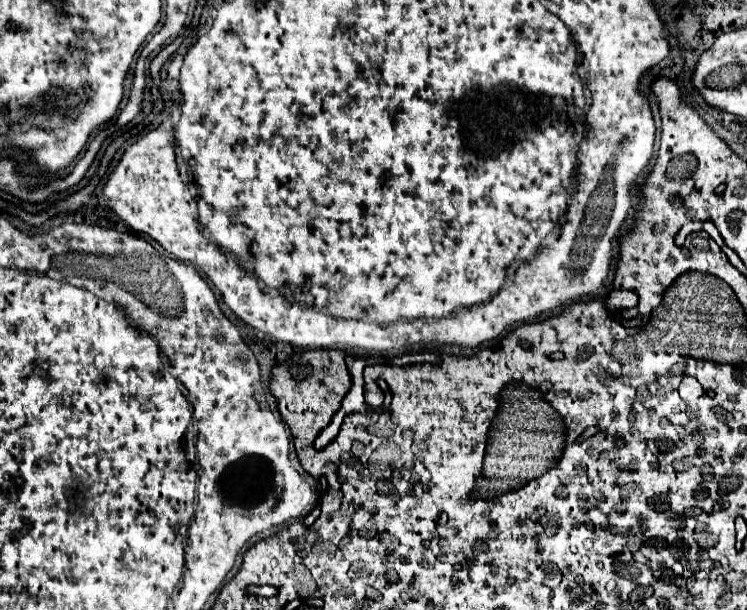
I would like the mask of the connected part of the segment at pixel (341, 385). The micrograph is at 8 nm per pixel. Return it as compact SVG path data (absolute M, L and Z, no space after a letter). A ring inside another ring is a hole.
M307 350L295 354L291 360L273 368L271 392L277 398L283 420L287 420L287 426L291 428L297 456L305 456L307 470L311 468L311 462L317 456L313 440L331 422L349 390L351 376L345 366L343 350Z

